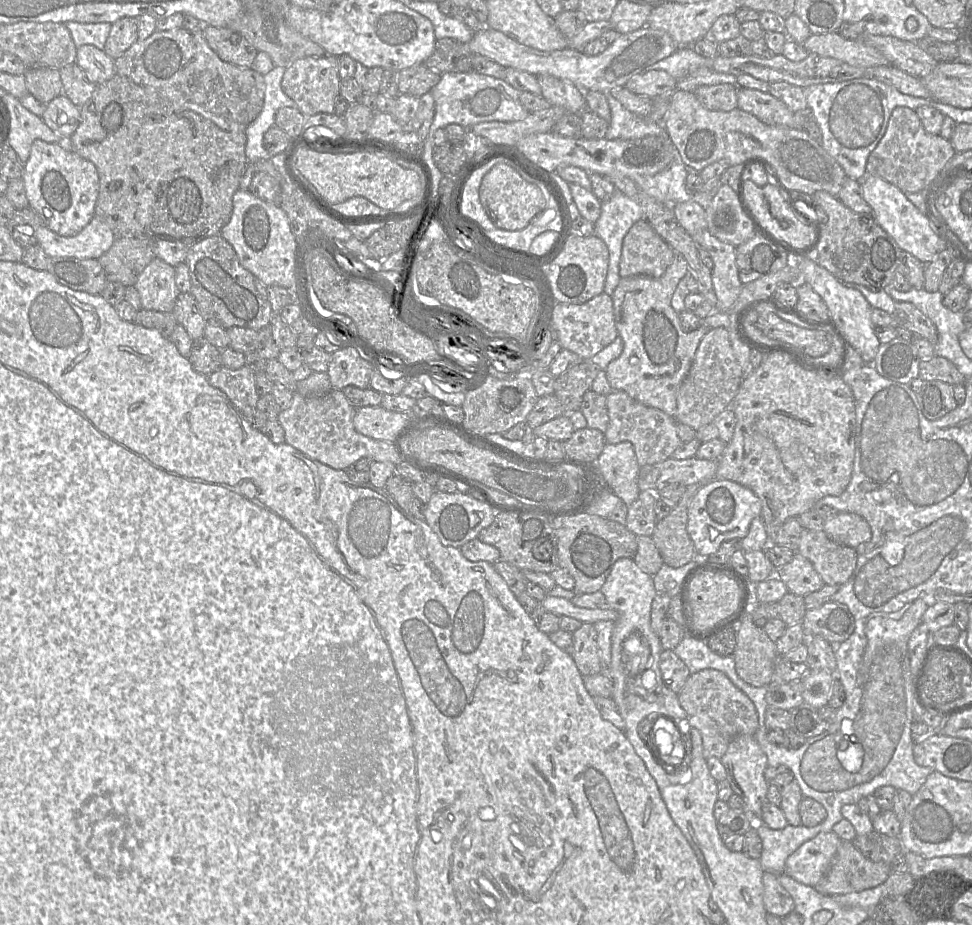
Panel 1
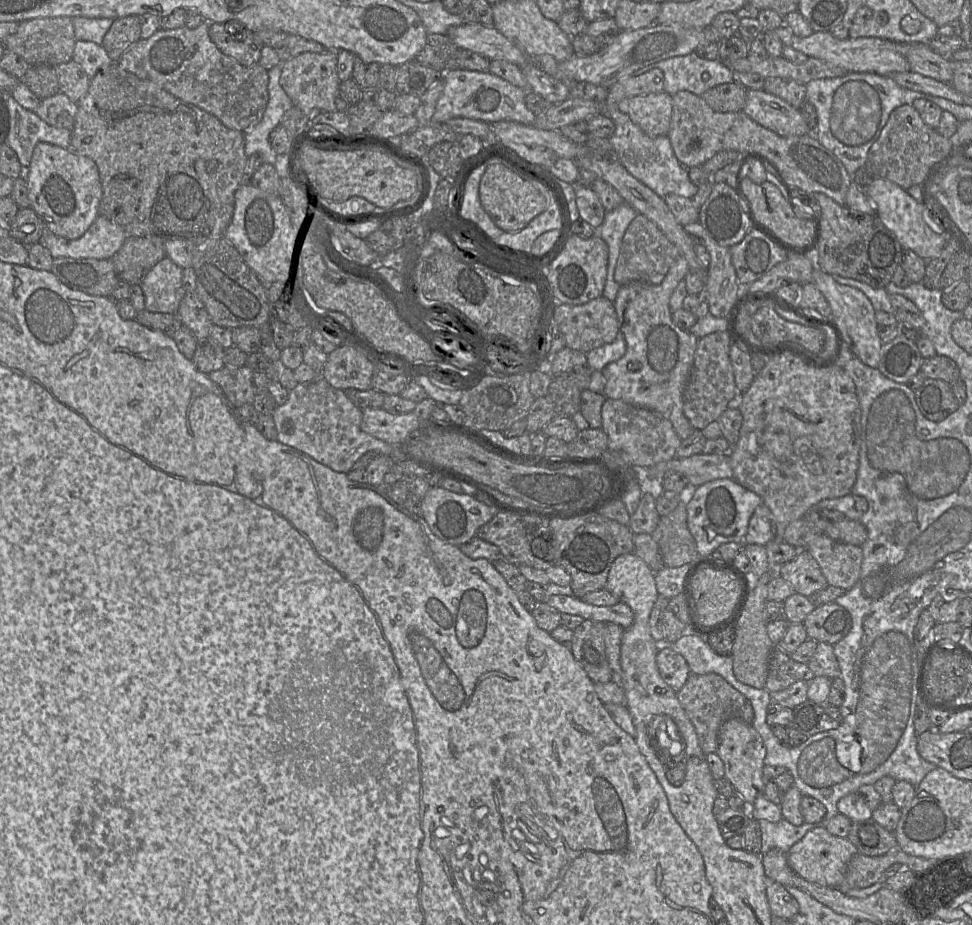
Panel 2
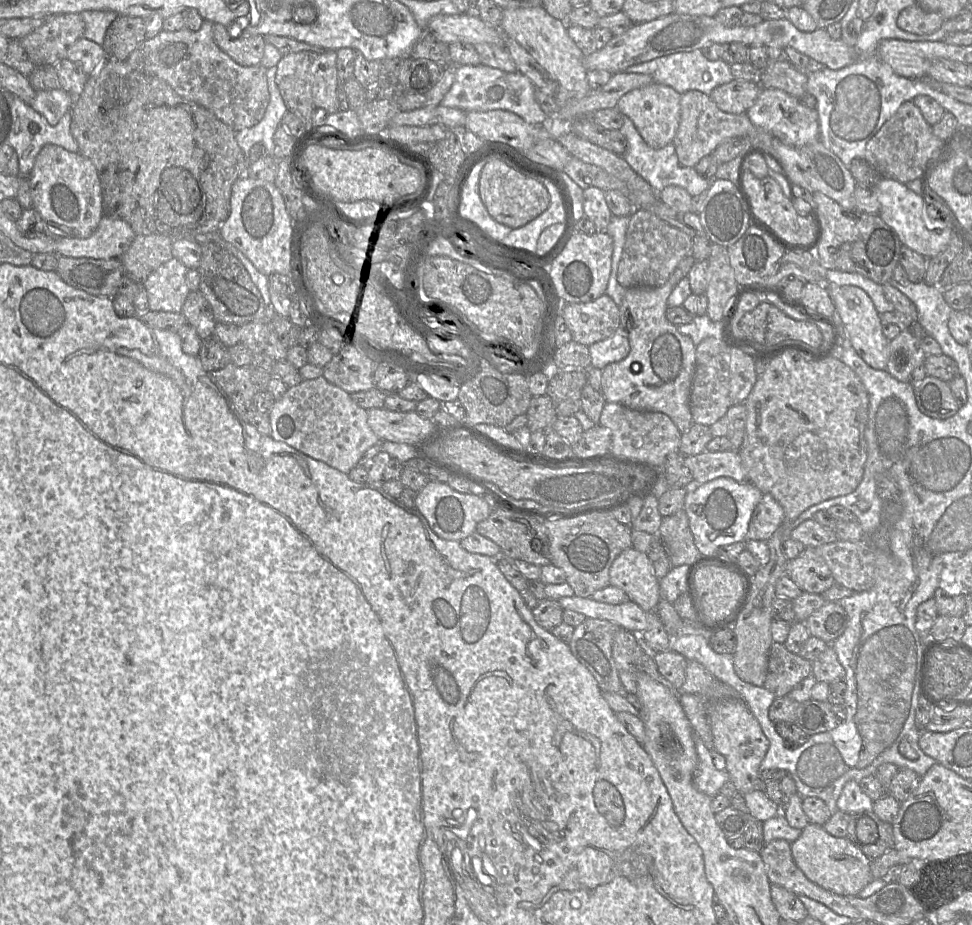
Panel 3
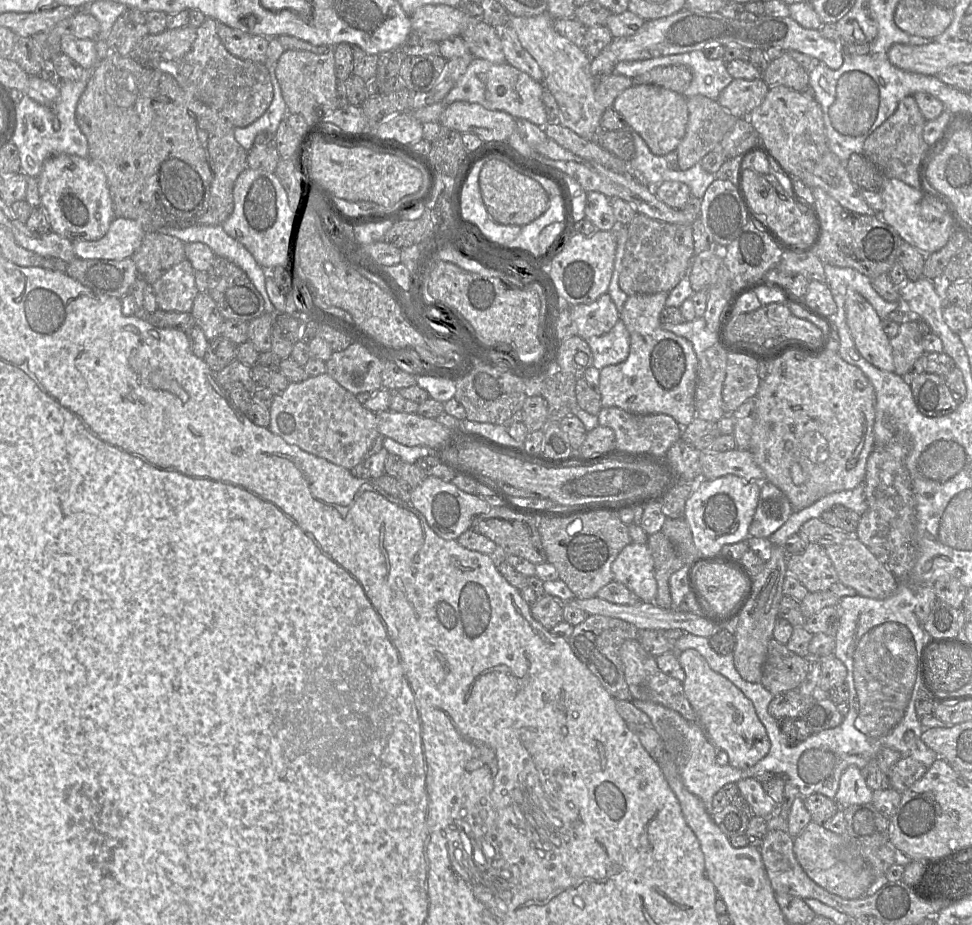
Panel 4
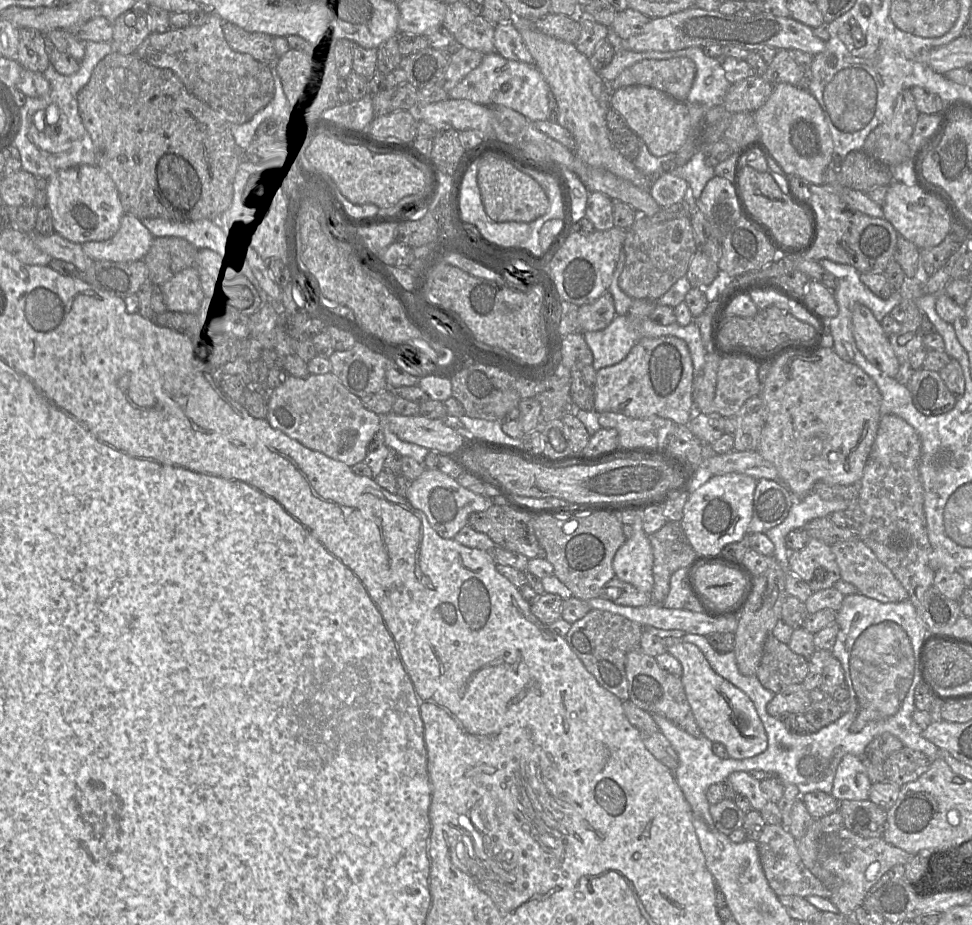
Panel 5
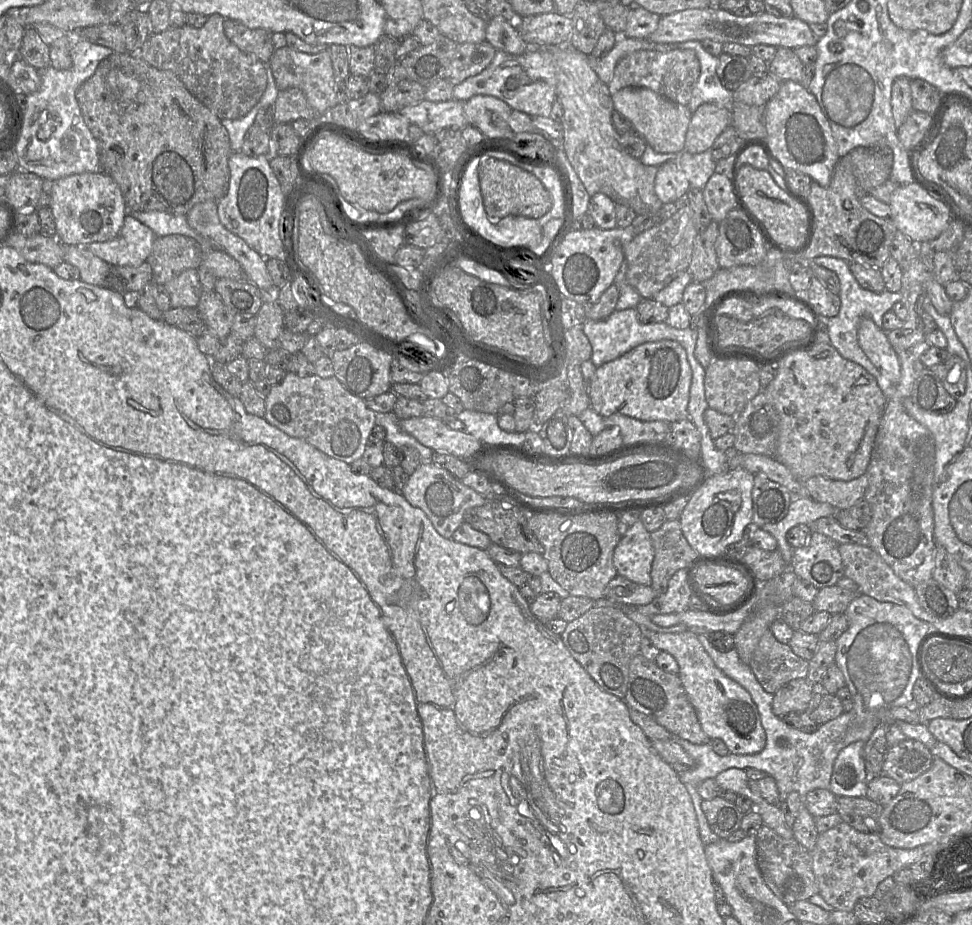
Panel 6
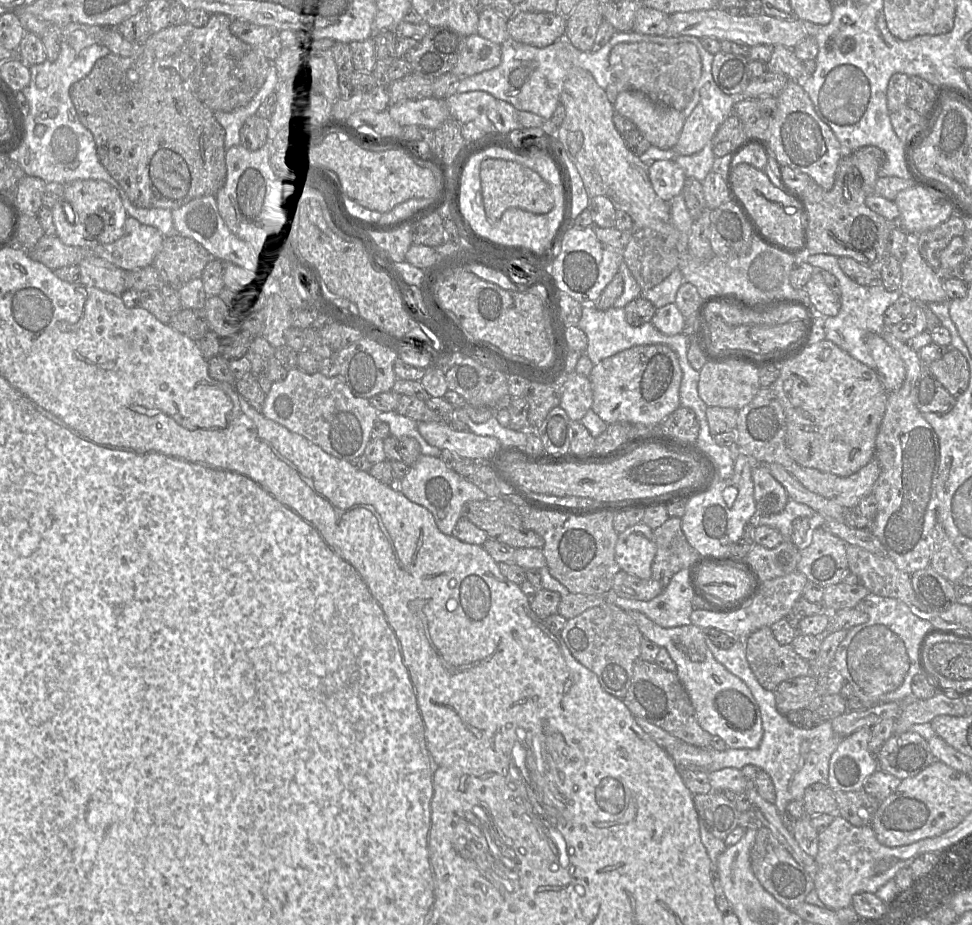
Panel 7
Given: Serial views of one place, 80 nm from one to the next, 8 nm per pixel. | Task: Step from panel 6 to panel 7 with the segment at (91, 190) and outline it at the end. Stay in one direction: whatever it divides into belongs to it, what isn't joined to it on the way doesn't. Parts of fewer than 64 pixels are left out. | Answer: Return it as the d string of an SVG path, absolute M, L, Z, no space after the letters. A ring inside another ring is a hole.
M76 180L64 187L62 200L51 208L55 235L68 246L93 249L98 245L110 244L120 239L125 232L126 219L129 216L117 190L102 180ZM63 202L71 204L75 211L74 222L68 221Z

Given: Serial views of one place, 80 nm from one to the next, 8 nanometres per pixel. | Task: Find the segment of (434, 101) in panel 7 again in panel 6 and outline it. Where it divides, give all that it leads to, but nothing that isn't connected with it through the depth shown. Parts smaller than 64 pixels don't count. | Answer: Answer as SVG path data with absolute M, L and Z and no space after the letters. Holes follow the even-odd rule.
M424 99L415 105L402 108L399 113L406 117L411 124L419 126L424 133L434 134L444 128L462 129L468 125L463 111L464 102L456 99L432 102Z

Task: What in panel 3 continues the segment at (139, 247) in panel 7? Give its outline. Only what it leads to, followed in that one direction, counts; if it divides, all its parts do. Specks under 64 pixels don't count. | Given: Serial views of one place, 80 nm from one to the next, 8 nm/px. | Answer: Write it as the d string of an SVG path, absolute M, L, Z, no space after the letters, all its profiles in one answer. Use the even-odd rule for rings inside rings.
M102 216L95 231L87 238L56 238L54 253L74 258L120 258L135 237L135 232L127 222Z

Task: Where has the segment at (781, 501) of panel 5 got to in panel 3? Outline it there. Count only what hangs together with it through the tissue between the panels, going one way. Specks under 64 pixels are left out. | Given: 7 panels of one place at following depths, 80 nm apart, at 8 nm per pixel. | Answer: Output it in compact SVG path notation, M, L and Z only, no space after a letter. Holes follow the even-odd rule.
M763 493L750 520L747 539L767 541L784 522L782 506L772 495Z

